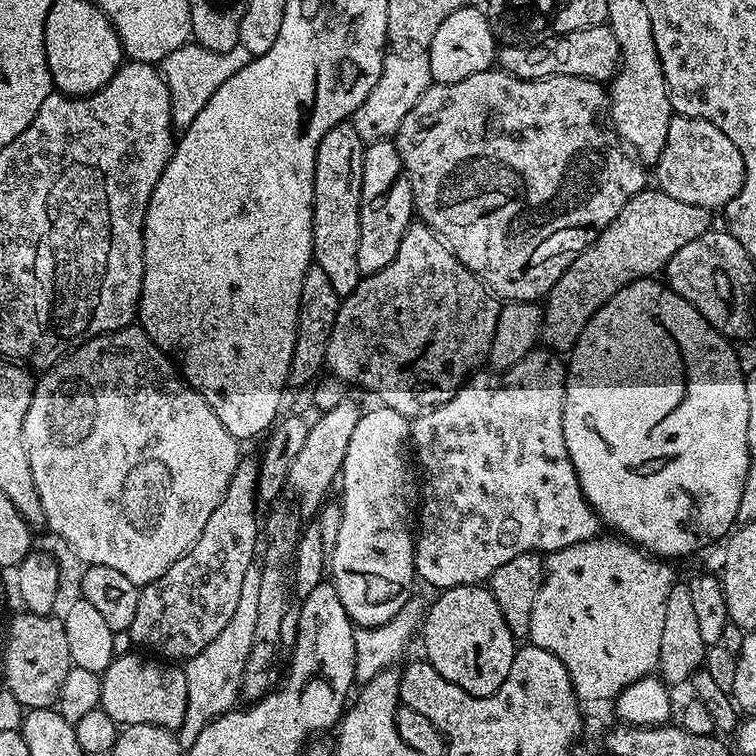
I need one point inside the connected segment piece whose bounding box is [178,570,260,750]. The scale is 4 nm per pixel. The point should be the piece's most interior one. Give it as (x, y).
(214, 677)

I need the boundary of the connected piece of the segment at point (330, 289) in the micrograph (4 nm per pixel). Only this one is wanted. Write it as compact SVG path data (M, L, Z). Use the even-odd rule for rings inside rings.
M316 263L309 264L302 278L302 298L296 323L294 354L290 358L288 371L288 382L293 389L307 389L325 371L326 346L330 342L330 334L334 334L334 322L338 318L341 299L334 286L330 286L330 278L326 278L326 273Z

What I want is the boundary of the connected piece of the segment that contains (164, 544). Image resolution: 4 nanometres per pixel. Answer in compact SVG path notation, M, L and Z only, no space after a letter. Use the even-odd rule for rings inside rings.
M129 326L119 332L105 332L87 340L79 348L67 353L59 364L52 365L43 373L44 376L35 381L32 389L30 410L26 410L24 423L24 441L26 454L30 458L30 470L34 474L34 486L38 486L38 498L42 498L42 510L47 527L53 528L68 543L68 548L81 560L81 565L110 566L110 570L118 570L125 578L130 578L138 586L152 584L178 558L182 558L202 538L202 529L210 514L218 510L218 502L224 500L226 486L230 486L230 478L234 478L234 470L242 458L241 445L235 436L218 422L218 414L210 410L206 398L198 394L185 382L177 365L170 361L169 353L163 352L139 326Z

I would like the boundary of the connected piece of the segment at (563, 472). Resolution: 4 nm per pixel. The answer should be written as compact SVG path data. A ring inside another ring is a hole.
M533 350L505 372L497 374L492 370L487 371L477 371L469 375L450 399L436 408L420 413L410 424L410 448L411 451L412 448L416 451L416 460L420 463L421 474L424 475L424 484L422 480L422 491L418 496L418 527L414 532L416 574L421 581L424 579L426 583L433 584L436 590L453 588L459 584L484 584L494 574L494 570L498 570L498 566L510 562L510 558L518 558L518 554L557 552L566 546L595 540L601 535L602 521L582 494L582 486L570 462L570 454L566 450L566 438L562 434L564 383L568 377L565 361L551 350Z

